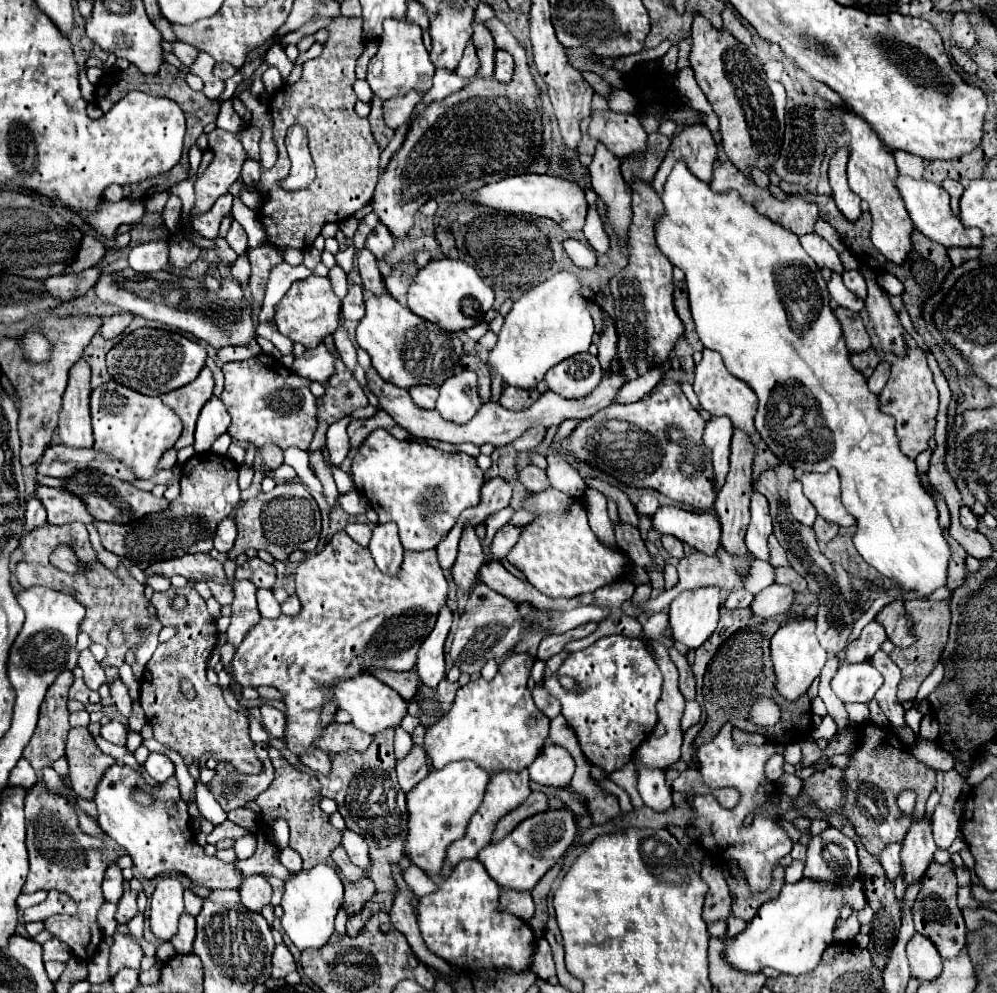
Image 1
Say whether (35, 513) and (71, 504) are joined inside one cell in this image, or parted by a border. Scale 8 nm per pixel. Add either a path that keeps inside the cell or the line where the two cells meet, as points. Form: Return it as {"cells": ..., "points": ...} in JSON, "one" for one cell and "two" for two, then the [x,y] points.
{"cells":"two","points":[[36,492],[37,495],[39,495],[39,497],[41,498],[43,505],[45,506],[47,512],[47,523]]}

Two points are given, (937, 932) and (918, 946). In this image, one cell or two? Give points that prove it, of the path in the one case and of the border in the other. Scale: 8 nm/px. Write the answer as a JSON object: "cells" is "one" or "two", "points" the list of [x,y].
{"cells":"two","points":[[916,932],[926,935],[927,937],[929,937],[931,941],[933,941],[935,947],[938,949],[938,952],[941,954],[942,959]]}

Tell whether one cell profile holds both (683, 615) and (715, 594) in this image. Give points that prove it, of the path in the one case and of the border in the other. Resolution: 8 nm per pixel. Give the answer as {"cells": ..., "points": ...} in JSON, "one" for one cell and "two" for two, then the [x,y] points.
{"cells":"one","points":[[701,610]]}

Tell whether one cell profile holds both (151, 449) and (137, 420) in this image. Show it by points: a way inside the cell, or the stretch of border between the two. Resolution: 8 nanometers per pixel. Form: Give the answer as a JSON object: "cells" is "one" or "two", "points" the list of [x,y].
{"cells":"one","points":[[141,429]]}

